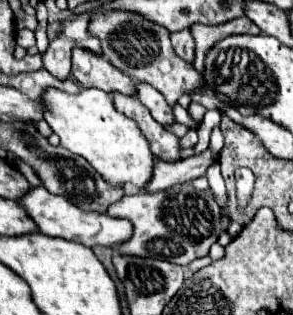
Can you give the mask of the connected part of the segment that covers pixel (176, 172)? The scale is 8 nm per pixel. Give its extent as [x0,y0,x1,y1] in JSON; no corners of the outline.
[144,149,218,193]

